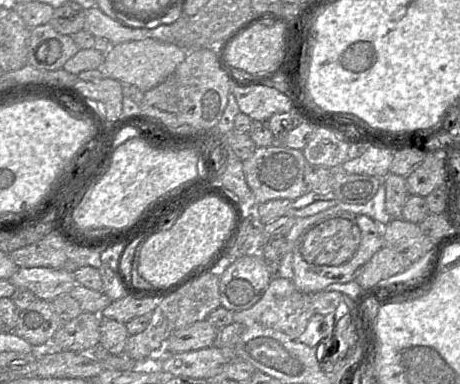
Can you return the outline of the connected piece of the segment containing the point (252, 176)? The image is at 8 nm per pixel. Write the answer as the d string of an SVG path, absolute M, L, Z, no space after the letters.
M284 144L256 147L253 154L243 161L245 180L251 191L251 206L275 199L295 200L307 193L305 166L303 150L289 148Z

